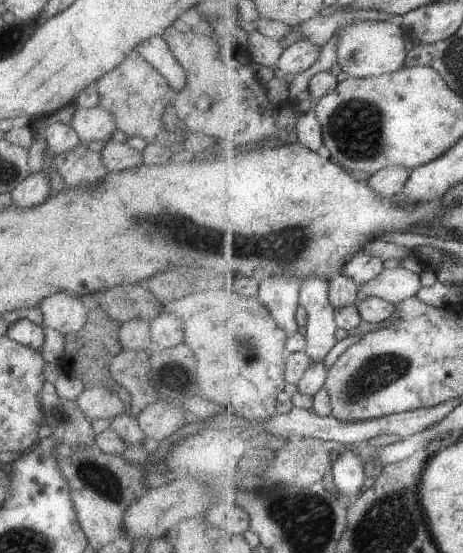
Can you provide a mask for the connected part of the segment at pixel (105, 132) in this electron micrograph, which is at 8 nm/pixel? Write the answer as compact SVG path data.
M100 106L93 108L78 107L70 125L82 143L94 140L106 143L110 141L114 131L117 130L114 116Z

